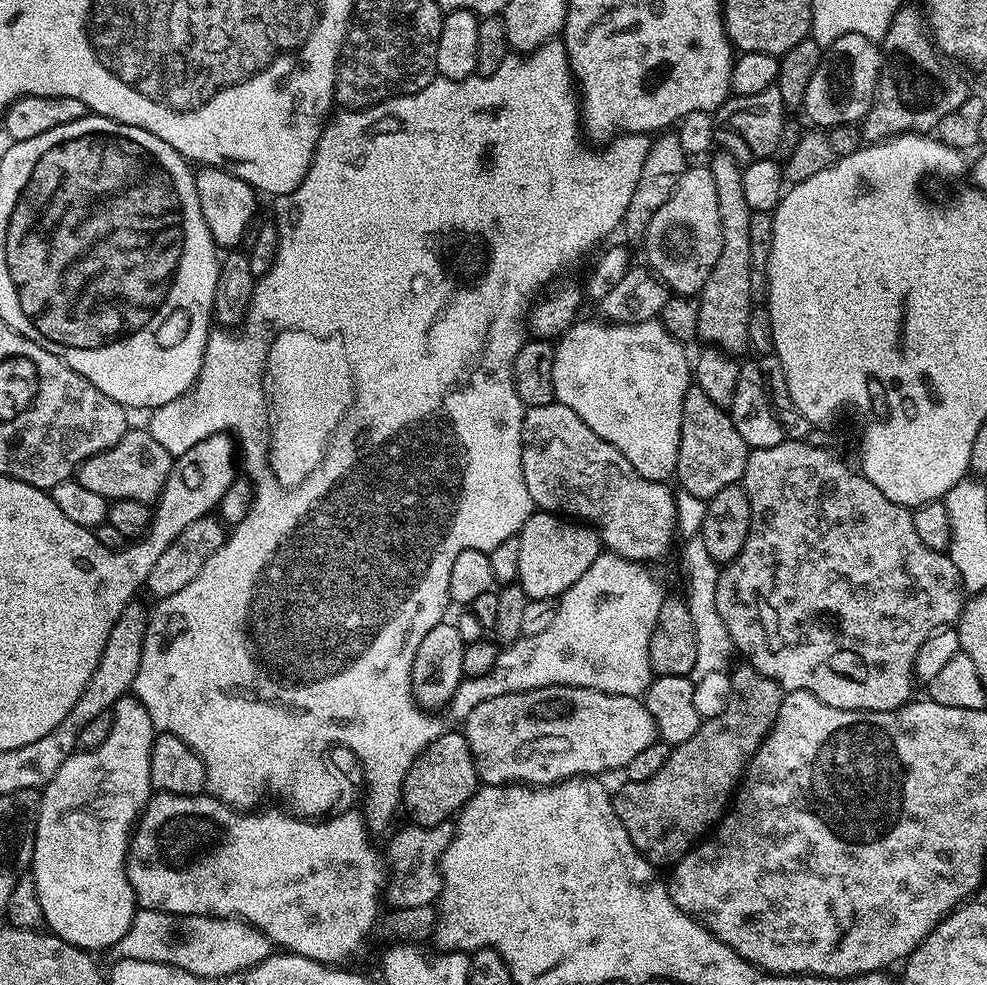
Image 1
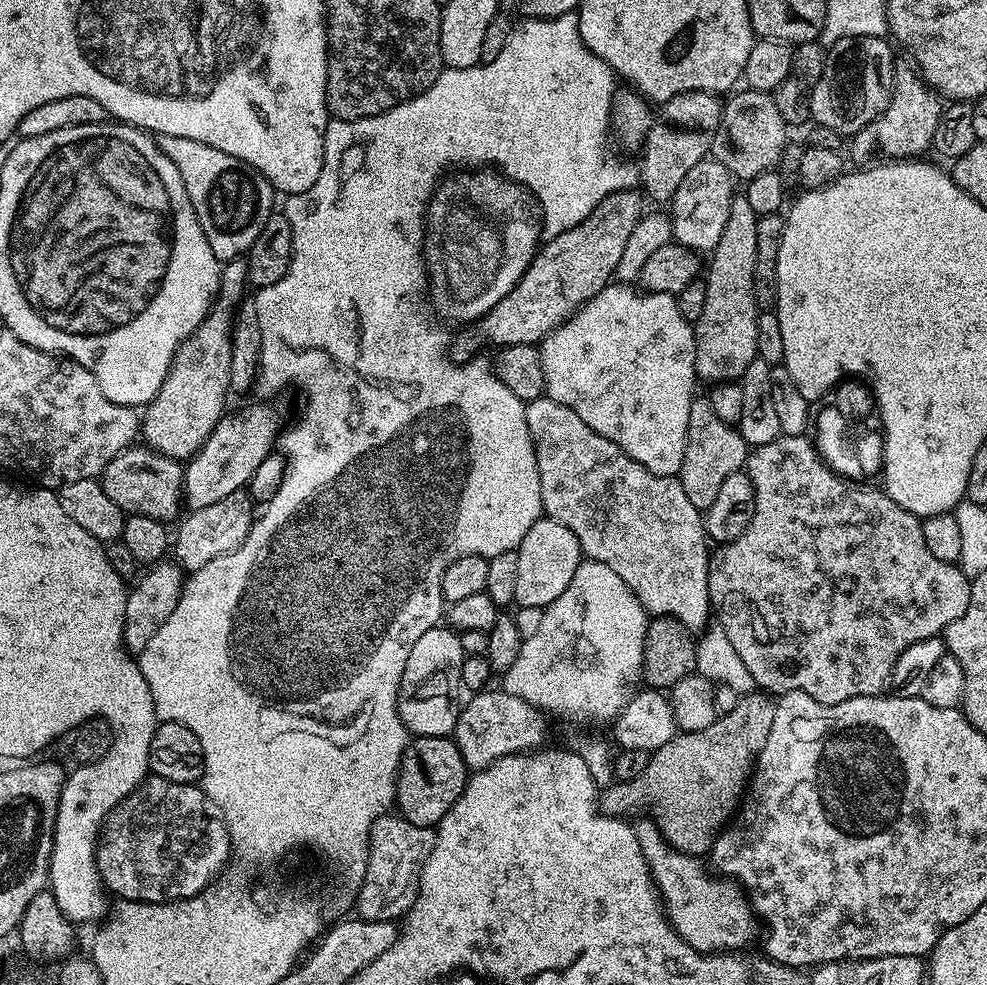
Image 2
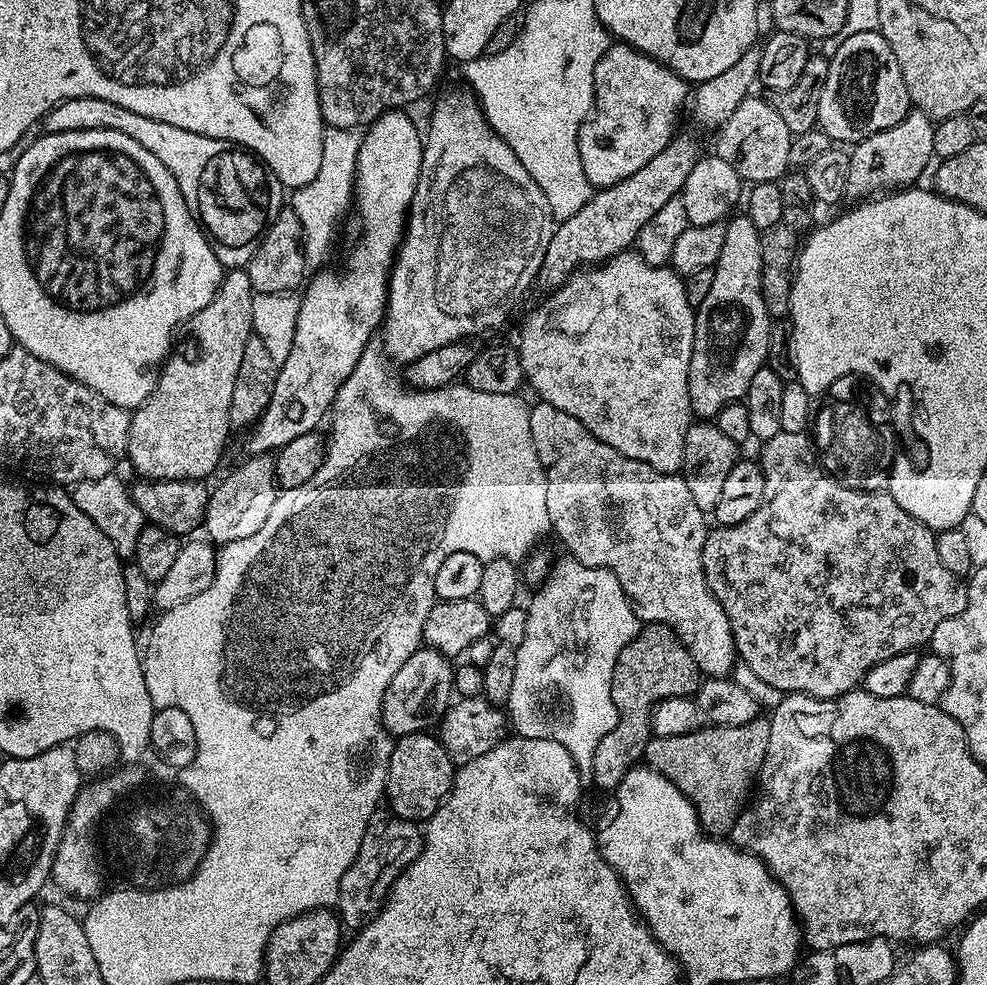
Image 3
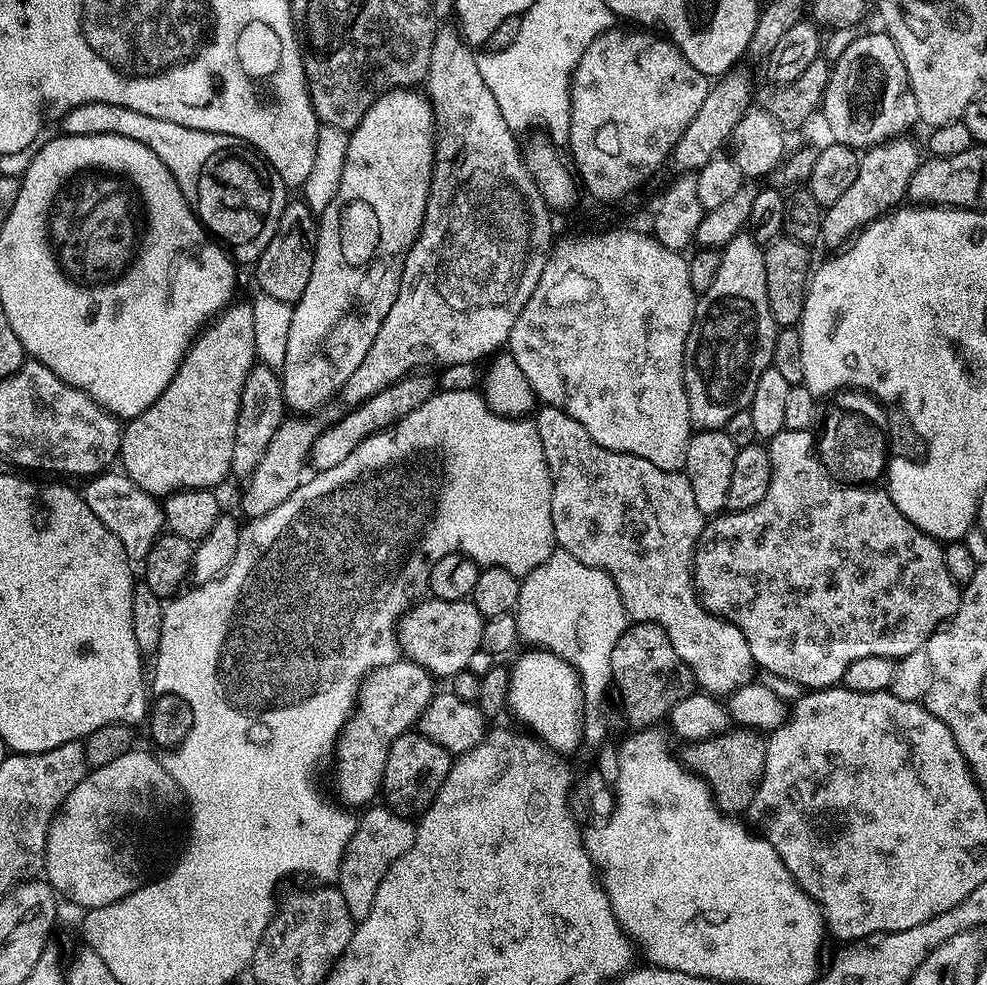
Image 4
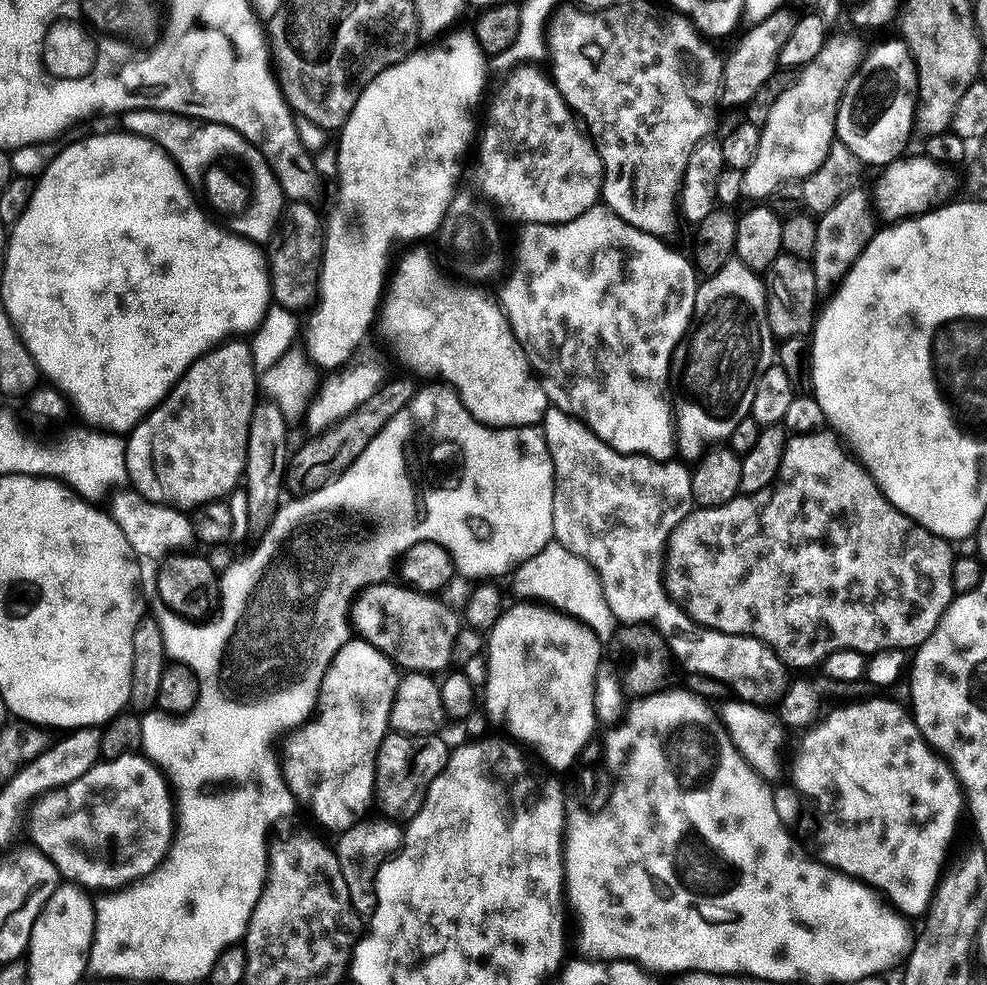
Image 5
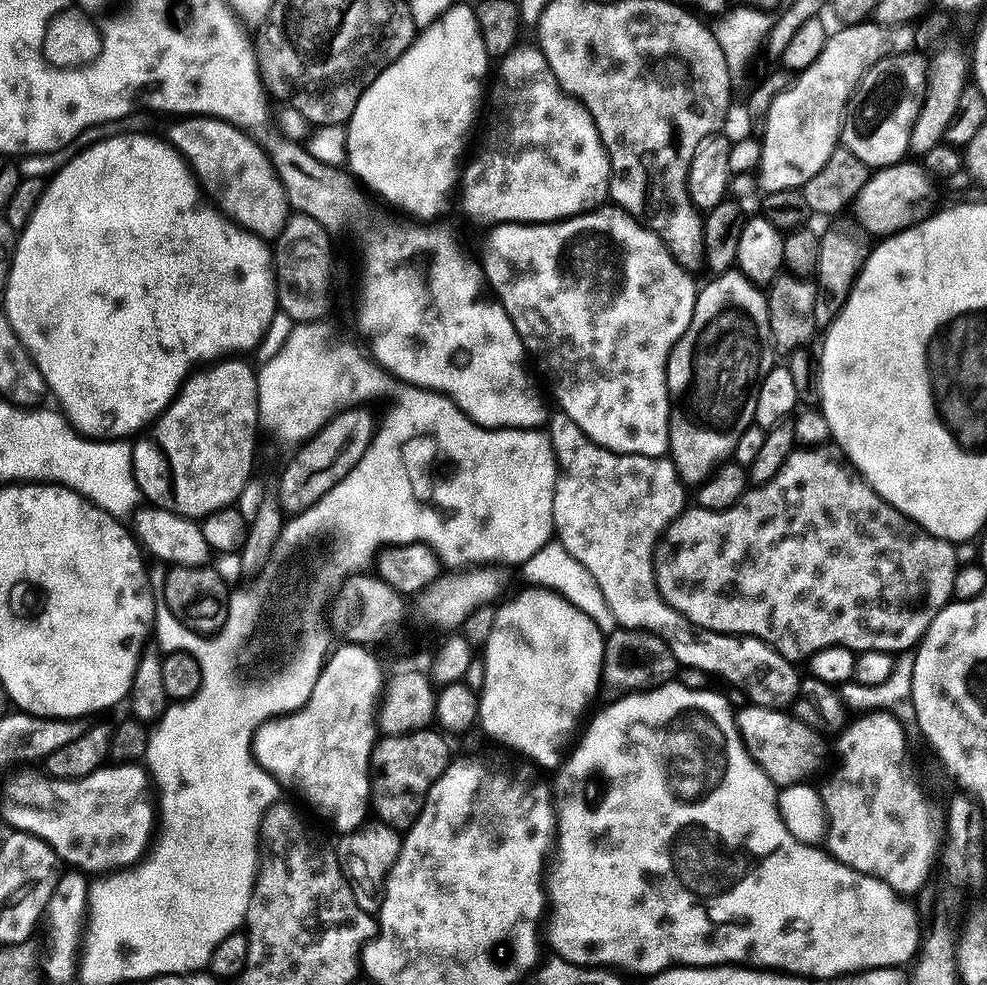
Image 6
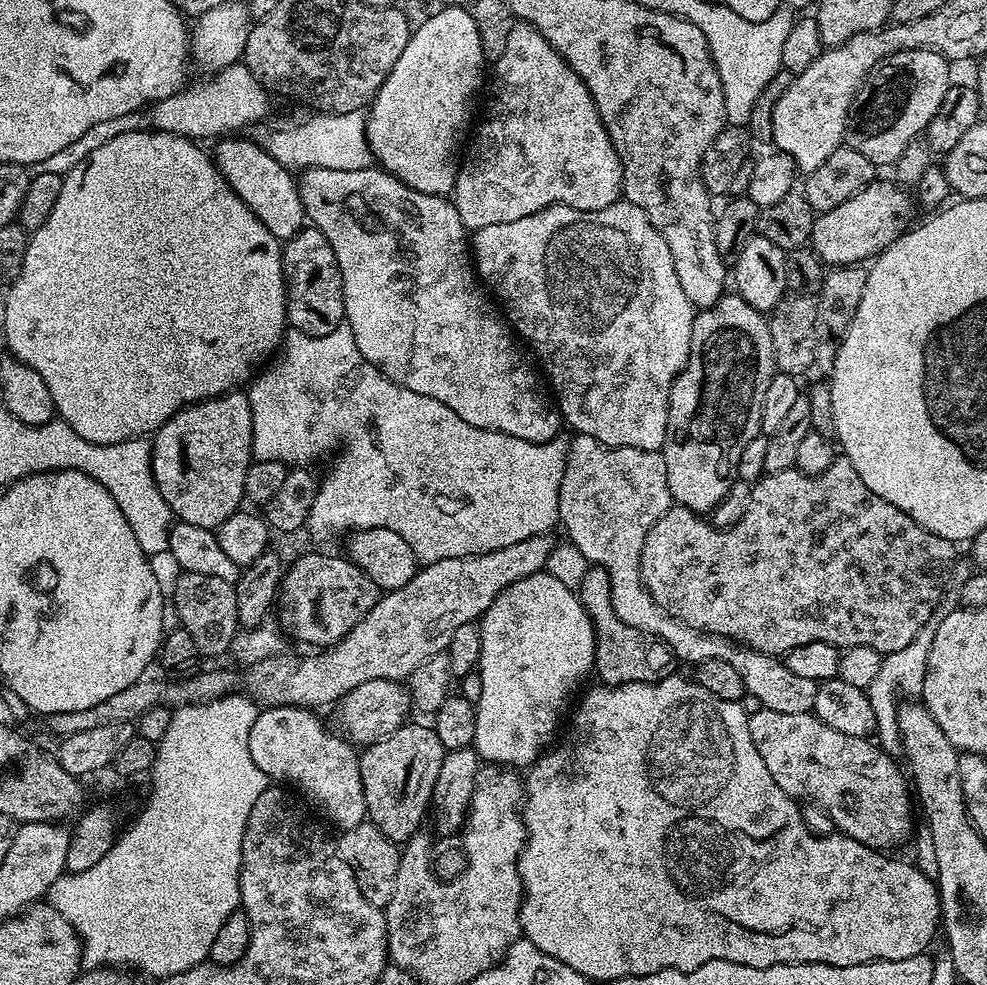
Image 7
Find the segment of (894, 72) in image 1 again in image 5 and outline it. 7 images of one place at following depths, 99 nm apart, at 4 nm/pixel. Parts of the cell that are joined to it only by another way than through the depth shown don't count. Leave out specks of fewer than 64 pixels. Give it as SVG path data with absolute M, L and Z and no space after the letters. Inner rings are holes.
M857 186L816 220L816 229L818 239L814 241L810 263L814 270L817 293L828 294L844 279L844 275L851 270L862 250L866 250L878 231L878 216L874 211L873 197L868 197L864 186Z

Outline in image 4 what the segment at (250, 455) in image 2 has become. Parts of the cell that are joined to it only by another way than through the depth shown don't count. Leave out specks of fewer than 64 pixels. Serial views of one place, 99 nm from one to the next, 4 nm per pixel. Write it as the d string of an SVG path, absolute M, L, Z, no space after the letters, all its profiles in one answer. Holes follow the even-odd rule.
M398 88L376 97L376 100L366 110L362 122L356 127L348 138L348 149L345 152L345 162L342 166L341 182L338 183L337 192L318 216L316 230L316 253L314 254L314 270L310 274L310 282L306 282L306 294L291 309L290 334L286 338L286 358L282 369L282 383L284 386L284 402L289 409L297 408L300 412L308 412L319 404L330 399L332 395L343 389L344 383L362 366L362 358L366 358L366 350L374 342L386 314L390 314L390 306L394 306L394 298L398 294L398 286L404 269L404 257L407 256L412 244L416 240L420 227L424 224L424 211L428 202L428 191L432 182L432 168L436 163L436 139L438 131L432 112L432 106L427 95L419 96L416 90Z

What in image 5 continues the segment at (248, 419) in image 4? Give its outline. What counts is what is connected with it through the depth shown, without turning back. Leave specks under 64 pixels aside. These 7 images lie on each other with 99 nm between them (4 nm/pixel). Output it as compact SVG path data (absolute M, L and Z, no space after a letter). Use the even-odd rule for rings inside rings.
M268 398L261 399L250 414L250 428L248 430L248 445L246 446L246 462L242 477L242 488L246 494L246 506L248 507L249 522L252 526L266 526L272 520L273 514L282 503L280 491L286 488L286 469L290 464L290 451L288 452L288 428L289 421L284 419L282 410L276 403Z

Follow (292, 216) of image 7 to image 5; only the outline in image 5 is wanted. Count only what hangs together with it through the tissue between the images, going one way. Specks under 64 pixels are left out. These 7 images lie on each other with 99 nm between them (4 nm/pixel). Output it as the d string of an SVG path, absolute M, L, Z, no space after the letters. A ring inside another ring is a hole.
M157 108L121 112L118 120L119 127L131 136L141 136L157 144L175 162L189 185L204 183L204 192L212 203L211 211L217 217L224 216L223 223L229 232L257 246L272 239L286 197L264 155L250 141L242 138L242 134L230 126L210 124Z

